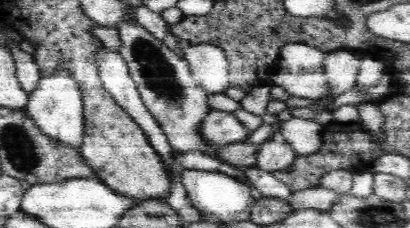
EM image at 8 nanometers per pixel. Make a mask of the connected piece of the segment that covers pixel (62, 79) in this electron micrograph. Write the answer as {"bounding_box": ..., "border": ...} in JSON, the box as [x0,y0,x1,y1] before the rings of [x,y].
{"bounding_box":[25,68,85,151],"border":[[[54,68],[41,77],[36,89],[29,94],[25,111],[44,134],[54,138],[54,142],[66,143],[66,146],[80,151],[85,134],[84,102],[78,82],[72,78],[68,68]]]}

